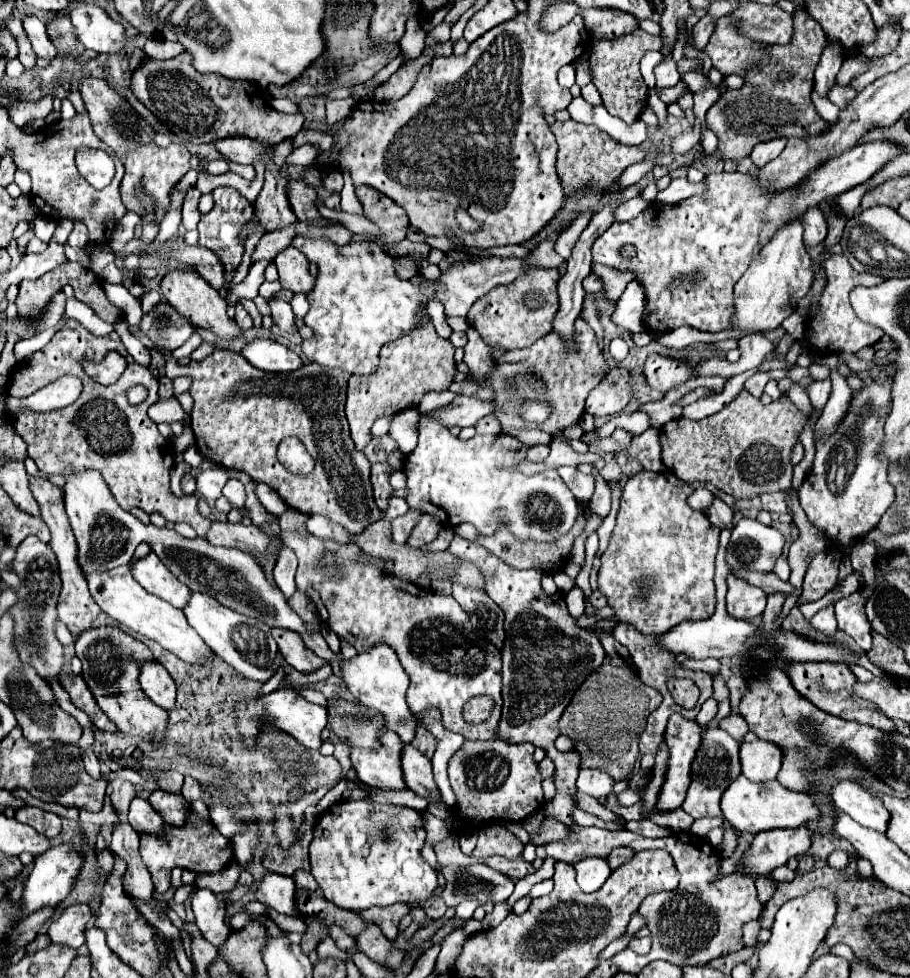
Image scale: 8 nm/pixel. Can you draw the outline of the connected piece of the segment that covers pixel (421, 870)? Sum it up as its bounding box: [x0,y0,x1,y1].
[310,797,438,911]

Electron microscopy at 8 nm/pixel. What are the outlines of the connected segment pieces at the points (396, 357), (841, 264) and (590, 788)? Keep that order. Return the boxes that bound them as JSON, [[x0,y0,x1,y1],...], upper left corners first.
[[346,319,456,449],[806,255,888,353],[576,769,614,799]]

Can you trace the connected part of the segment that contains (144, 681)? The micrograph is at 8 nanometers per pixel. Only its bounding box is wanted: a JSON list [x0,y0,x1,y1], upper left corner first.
[140,661,176,709]

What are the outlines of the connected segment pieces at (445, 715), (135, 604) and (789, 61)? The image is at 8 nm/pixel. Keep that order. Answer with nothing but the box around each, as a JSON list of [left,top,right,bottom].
[[280,509,502,739],[86,565,212,663],[706,9,830,161]]

